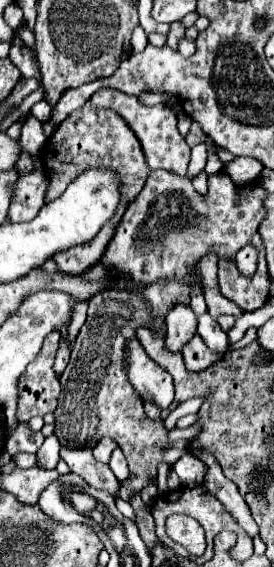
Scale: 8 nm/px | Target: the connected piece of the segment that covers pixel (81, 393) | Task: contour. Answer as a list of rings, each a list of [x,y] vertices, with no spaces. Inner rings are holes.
[[[157,280],[145,292],[147,300],[133,296],[131,292],[101,292],[89,302],[87,320],[75,338],[71,348],[71,360],[61,376],[61,396],[55,410],[55,434],[61,446],[69,448],[91,448],[89,440],[101,440],[103,436],[119,442],[129,470],[135,474],[129,478],[119,492],[119,498],[131,502],[131,498],[149,484],[149,476],[157,474],[157,464],[173,464],[179,456],[187,452],[187,442],[177,440],[169,444],[163,420],[147,418],[143,410],[143,400],[137,396],[135,388],[129,384],[123,366],[123,348],[127,340],[135,338],[139,326],[149,326],[149,312],[169,314],[169,308],[181,300],[189,304],[189,288],[183,280]]]

